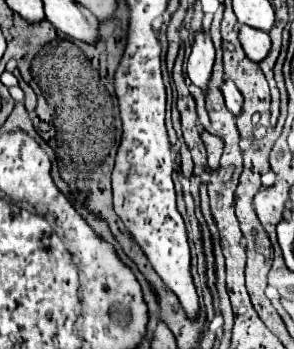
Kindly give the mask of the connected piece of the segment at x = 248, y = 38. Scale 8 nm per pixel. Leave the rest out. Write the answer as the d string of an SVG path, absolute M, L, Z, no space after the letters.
M250 26L240 28L240 44L252 62L262 62L268 56L270 46L272 46L268 32L254 30Z

